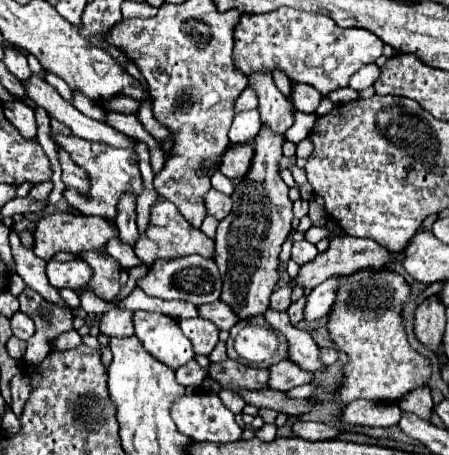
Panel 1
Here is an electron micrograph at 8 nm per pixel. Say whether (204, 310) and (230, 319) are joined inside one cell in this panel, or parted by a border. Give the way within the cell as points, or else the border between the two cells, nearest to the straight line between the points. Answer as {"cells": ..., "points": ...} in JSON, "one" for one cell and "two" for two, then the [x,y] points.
{"cells":"one","points":[[230,317]]}

